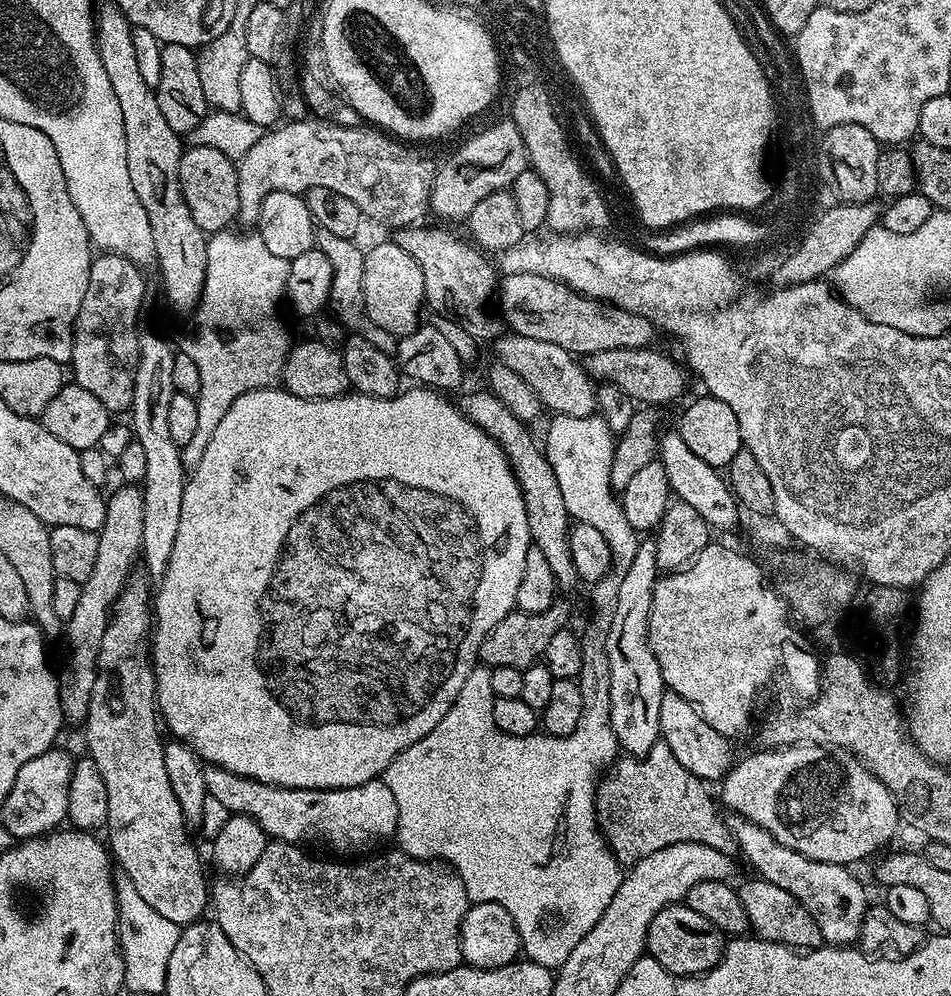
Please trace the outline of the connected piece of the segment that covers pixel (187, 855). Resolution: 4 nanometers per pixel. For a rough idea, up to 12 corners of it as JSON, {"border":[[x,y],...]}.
{"border":[[149,577],[112,607],[82,722],[106,844],[162,918],[210,880],[156,707]]}

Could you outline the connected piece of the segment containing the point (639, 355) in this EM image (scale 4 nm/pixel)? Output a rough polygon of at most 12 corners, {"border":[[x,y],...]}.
{"border":[[649,346],[598,350],[582,365],[641,405],[683,394],[689,373]]}

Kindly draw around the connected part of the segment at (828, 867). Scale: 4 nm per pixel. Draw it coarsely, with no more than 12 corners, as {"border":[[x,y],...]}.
{"border":[[745,816],[726,823],[759,879],[852,946],[870,901],[851,867],[806,858]]}

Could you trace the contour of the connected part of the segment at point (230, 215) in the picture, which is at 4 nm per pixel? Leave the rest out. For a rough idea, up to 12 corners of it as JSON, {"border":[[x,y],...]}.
{"border":[[214,146],[185,147],[182,198],[205,234],[239,215],[234,160]]}

